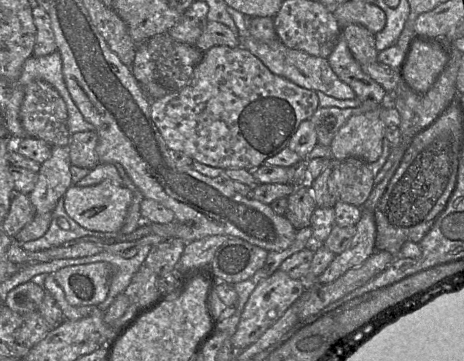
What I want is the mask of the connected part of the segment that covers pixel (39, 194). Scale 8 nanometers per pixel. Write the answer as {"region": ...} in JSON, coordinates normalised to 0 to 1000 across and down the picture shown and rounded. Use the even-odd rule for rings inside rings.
{"region":[[[114,404],[110,432],[88,454],[80,476],[80,501],[71,526],[60,537],[80,593],[110,590],[125,554],[138,546],[142,529],[157,512],[153,493],[153,443],[144,407]]]}

